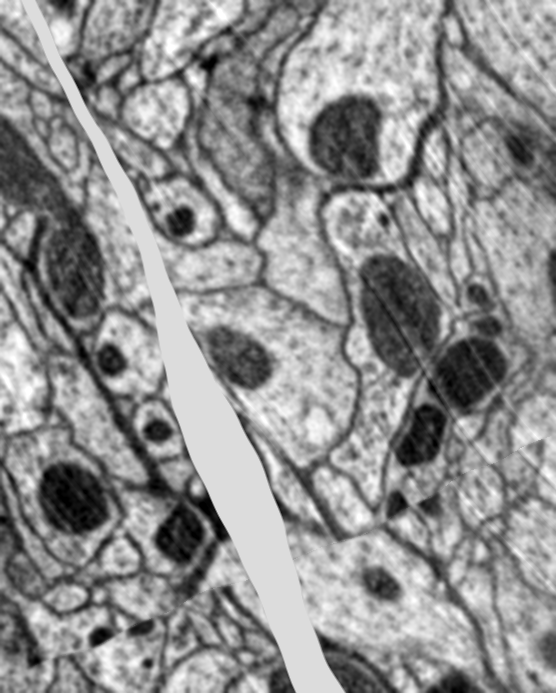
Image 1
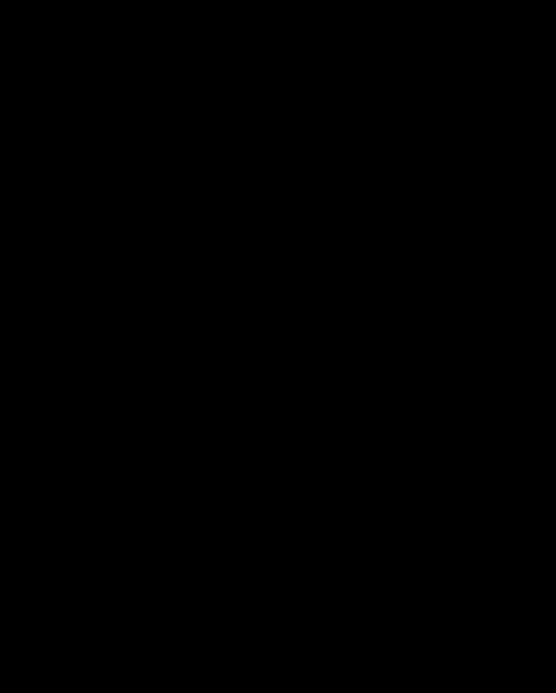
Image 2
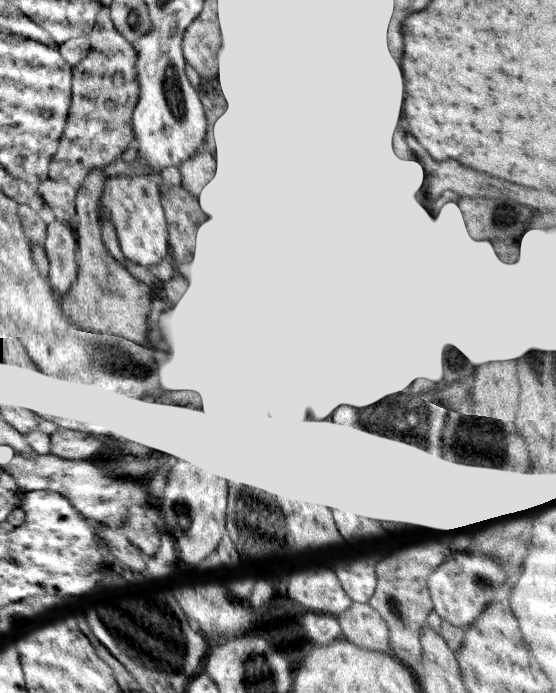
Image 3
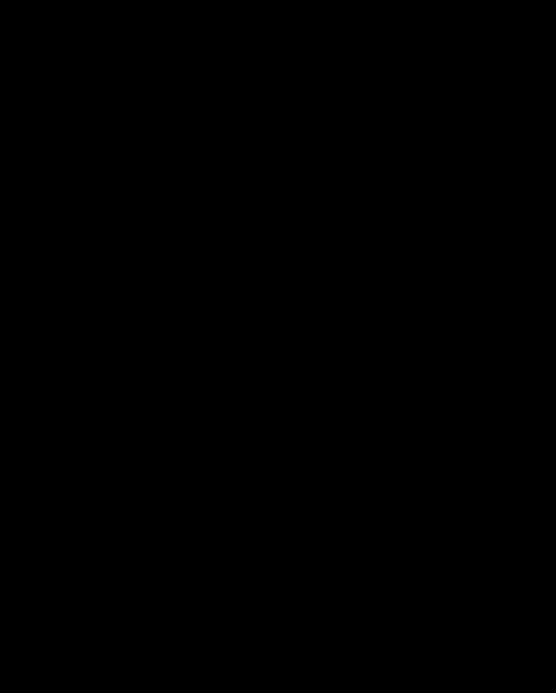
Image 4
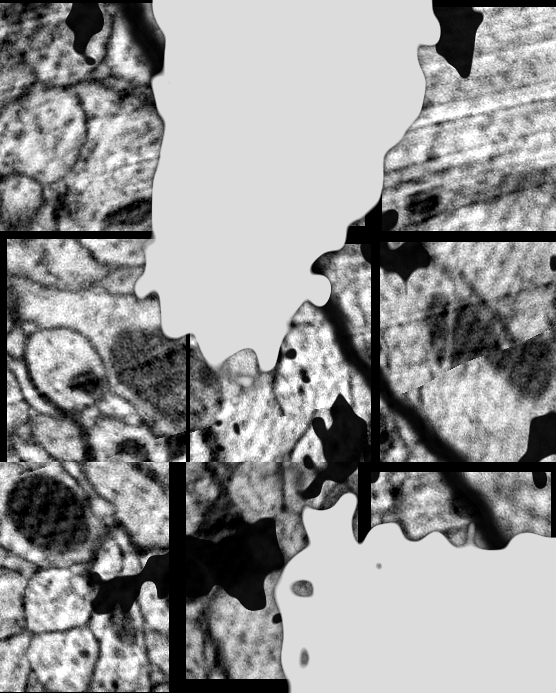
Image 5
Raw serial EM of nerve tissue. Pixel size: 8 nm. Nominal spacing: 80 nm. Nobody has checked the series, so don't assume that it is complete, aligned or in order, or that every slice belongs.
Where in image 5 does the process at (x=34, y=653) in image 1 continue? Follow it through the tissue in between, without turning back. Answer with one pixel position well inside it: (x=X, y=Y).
(x=65, y=663)

